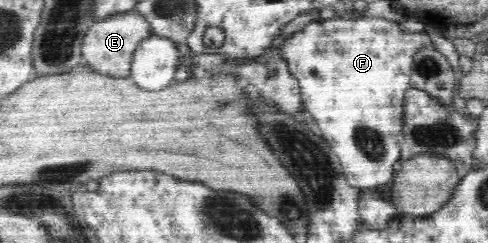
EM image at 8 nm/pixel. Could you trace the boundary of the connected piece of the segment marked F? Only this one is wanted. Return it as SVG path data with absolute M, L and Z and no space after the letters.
M365 17L356 19L322 19L313 20L307 26L304 26L298 32L295 32L288 39L284 39L283 44L280 46L280 56L287 61L289 72L299 80L301 86L301 98L305 102L305 108L307 112L317 120L317 128L319 128L319 134L329 143L331 150L338 156L343 172L345 173L345 179L350 186L356 187L357 189L377 188L381 185L386 185L390 181L393 181L395 175L395 164L401 159L400 152L403 149L402 145L402 128L404 123L404 100L406 92L412 87L411 86L411 72L414 56L419 50L422 50L425 46L431 45L427 33L422 32L407 32L401 30L399 23L387 20L381 17Z

